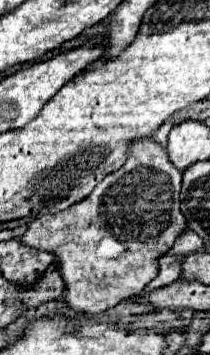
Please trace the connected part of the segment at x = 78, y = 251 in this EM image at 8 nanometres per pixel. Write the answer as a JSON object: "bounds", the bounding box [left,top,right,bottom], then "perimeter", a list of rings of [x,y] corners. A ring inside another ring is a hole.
{"bounds":[20,137,186,315],"perimeter":[[[140,137],[138,141],[130,143],[128,159],[122,169],[106,175],[86,199],[70,205],[66,211],[36,217],[20,241],[28,247],[40,247],[56,257],[58,271],[66,285],[64,303],[70,309],[90,315],[102,313],[128,297],[140,295],[146,283],[158,273],[156,259],[162,257],[174,245],[176,237],[186,229],[186,219],[180,211],[180,185],[182,171],[174,169],[166,147],[154,141],[154,137]],[[104,239],[110,239],[110,251],[98,251],[98,245]]]}

